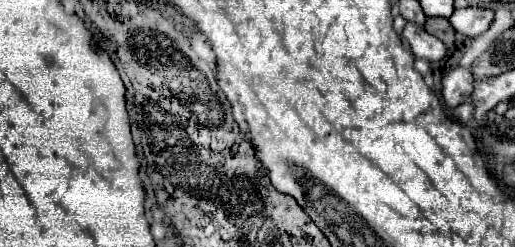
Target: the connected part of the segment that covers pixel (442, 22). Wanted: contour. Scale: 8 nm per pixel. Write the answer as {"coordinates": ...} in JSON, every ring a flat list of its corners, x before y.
{"coordinates":[[439,17,427,19,425,31,431,33,431,35,435,35,435,37,439,37,447,47,451,47,455,43,455,31,453,31,453,27,449,25,447,19,439,19]]}

